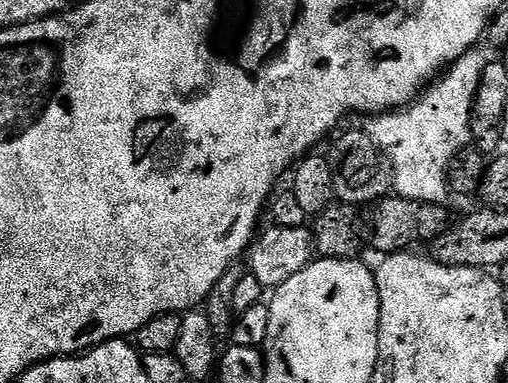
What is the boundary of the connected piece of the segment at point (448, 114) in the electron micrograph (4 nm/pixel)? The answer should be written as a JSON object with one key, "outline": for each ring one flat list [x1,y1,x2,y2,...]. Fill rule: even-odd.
{"outline":[[480,49,467,51,407,107,367,120,368,136,385,148,392,160,394,191,399,198,439,204,449,198,448,166,456,150,472,139,472,106,485,62,486,56]]}

